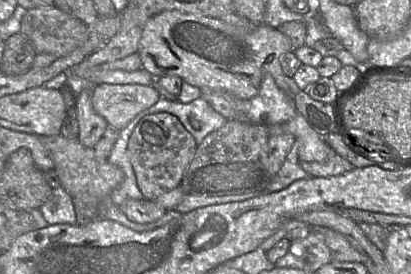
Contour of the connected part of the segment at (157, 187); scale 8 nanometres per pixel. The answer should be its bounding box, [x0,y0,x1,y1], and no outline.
[127,112,196,201]

